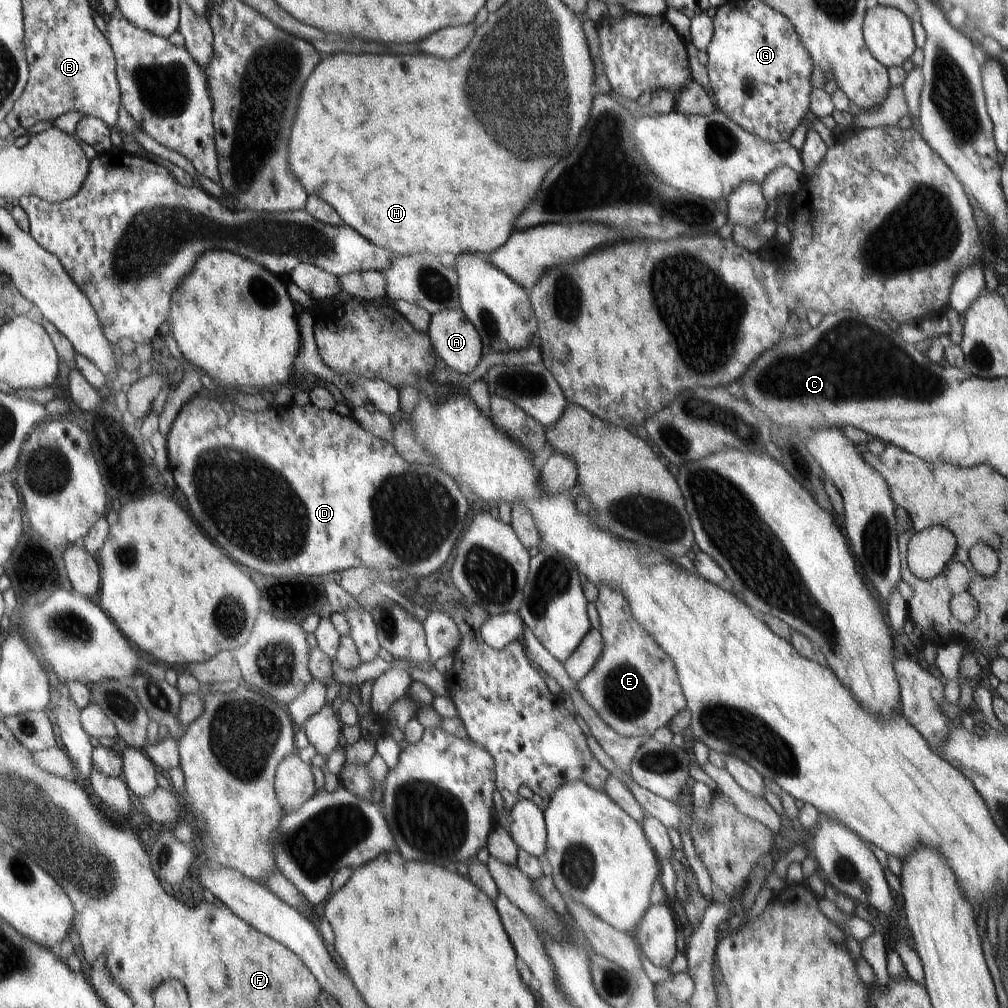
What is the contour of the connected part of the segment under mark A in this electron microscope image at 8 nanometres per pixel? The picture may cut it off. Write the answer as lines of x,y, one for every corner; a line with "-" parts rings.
461,309
434,313
427,335
444,366
460,374
468,374
476,368
483,342

